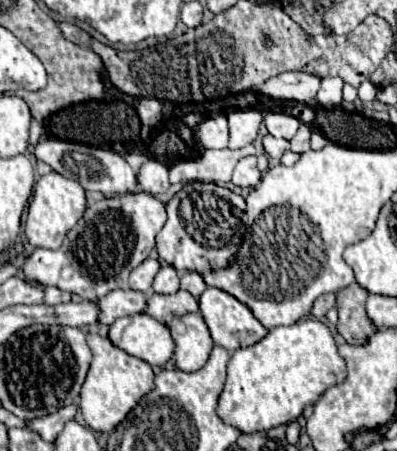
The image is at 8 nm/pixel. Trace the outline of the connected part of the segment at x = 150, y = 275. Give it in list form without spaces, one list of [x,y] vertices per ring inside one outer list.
[[[147,258],[143,264],[139,264],[139,266],[131,272],[131,276],[129,276],[129,286],[131,286],[133,290],[141,290],[141,292],[153,294],[151,284],[153,284],[153,278],[155,278],[155,274],[159,272],[159,268],[161,268],[159,260]]]

